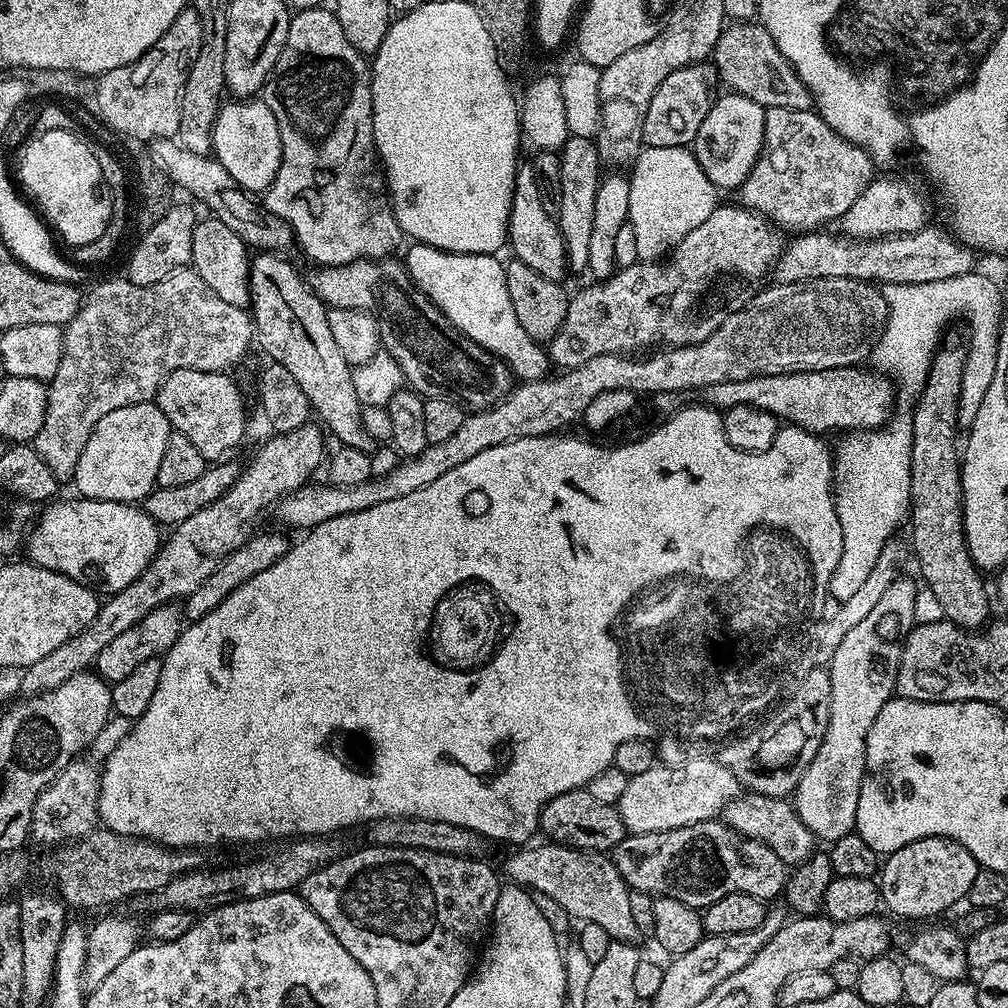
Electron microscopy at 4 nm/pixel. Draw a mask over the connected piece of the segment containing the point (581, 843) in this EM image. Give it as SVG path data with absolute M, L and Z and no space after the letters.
M587 787L575 788L558 798L550 798L540 812L539 831L545 832L553 844L565 844L567 848L582 848L590 852L607 853L624 841L626 829L619 811L613 805L598 802L588 793Z

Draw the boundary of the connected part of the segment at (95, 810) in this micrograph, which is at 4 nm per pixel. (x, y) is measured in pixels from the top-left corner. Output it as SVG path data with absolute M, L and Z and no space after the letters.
M77 758L67 764L34 802L31 839L40 844L67 846L97 831L100 819L100 774L101 769L88 758Z

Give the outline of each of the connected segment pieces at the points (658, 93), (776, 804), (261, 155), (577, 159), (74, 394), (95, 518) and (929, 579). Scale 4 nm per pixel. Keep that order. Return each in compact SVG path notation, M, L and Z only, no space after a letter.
M711 62L682 66L682 70L674 70L662 81L662 86L654 90L654 98L650 98L650 106L644 119L644 144L654 146L691 145L698 134L698 126L702 126L702 118L710 114L710 106L718 95L718 77L716 66Z
M757 792L741 794L724 807L722 820L738 834L770 846L770 850L774 850L774 854L778 854L786 866L803 863L813 854L818 844L816 837L806 828L806 822L798 818L795 803L788 798L763 796Z
M244 98L239 102L232 102L236 104L228 104L228 102L221 103L220 111L216 113L216 121L212 127L212 152L214 158L221 164L226 170L226 174L230 174L230 178L239 188L244 189L246 192L253 194L263 194L267 192L268 187L274 182L274 178L278 174L278 170L282 164L282 138L280 137L280 131L278 130L278 122L274 118L274 114L270 109L264 105L263 99L260 98Z
M569 135L564 147L559 149L560 187L562 206L558 213L560 233L566 246L569 269L584 272L590 258L590 233L594 230L594 194L602 179L602 161L596 141L590 136Z
M192 267L171 272L167 280L156 284L138 286L126 278L104 280L92 293L87 293L80 309L64 328L64 357L58 362L58 370L48 384L46 422L38 430L34 447L54 470L57 481L71 481L76 474L78 458L90 442L90 434L110 410L118 410L131 404L147 404L155 401L162 382L174 370L202 370L203 372L228 372L254 344L254 321L245 309L230 306L230 302L218 298Z
M57 499L45 507L49 508L41 516L39 513L28 533L27 559L46 570L73 578L83 577L87 568L93 568L104 579L109 593L126 590L126 586L130 586L147 570L160 551L161 526L136 504L75 499Z
M949 331L943 337L942 343L936 350L935 356L932 358L932 364L928 367L928 380L924 384L923 391L920 392L918 399L915 401L916 410L910 414L912 422L912 503L910 505L910 525L912 524L912 540L910 539L910 552L914 560L920 563L919 579L925 580L928 583L928 588L932 591L934 599L940 603L940 608L945 617L957 624L965 630L980 630L989 623L992 615L992 604L988 601L988 592L984 589L985 577L982 575L981 569L976 567L976 563L972 560L972 555L968 549L968 543L964 537L964 495L962 494L962 482L960 481L960 462L962 459L961 453L958 451L958 440L956 444L956 420L960 416L960 390L962 388L962 374L966 366L966 358L968 357L968 345L965 337L960 337L958 333Z

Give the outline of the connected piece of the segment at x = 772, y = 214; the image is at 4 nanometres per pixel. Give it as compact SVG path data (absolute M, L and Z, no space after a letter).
M765 108L764 148L760 152L754 170L738 189L739 203L761 212L775 227L785 233L803 234L823 229L828 223L839 221L841 216L854 206L854 198L870 186L874 178L872 157L857 144L842 138L815 110L786 110L785 108Z

